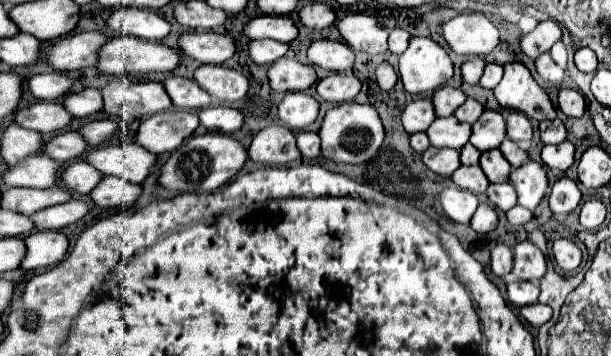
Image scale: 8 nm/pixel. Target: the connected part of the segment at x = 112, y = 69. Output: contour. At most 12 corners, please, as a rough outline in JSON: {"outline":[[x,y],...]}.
{"outline":[[133,36],[101,46],[105,74],[171,72],[179,52]]}

